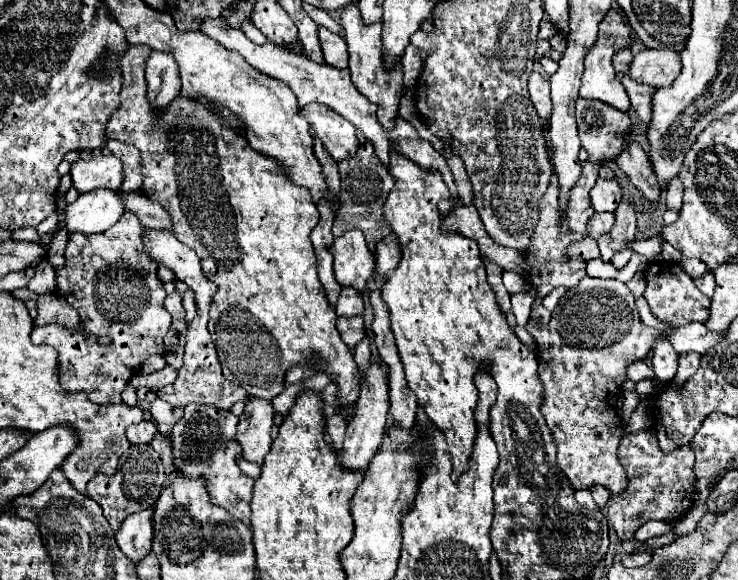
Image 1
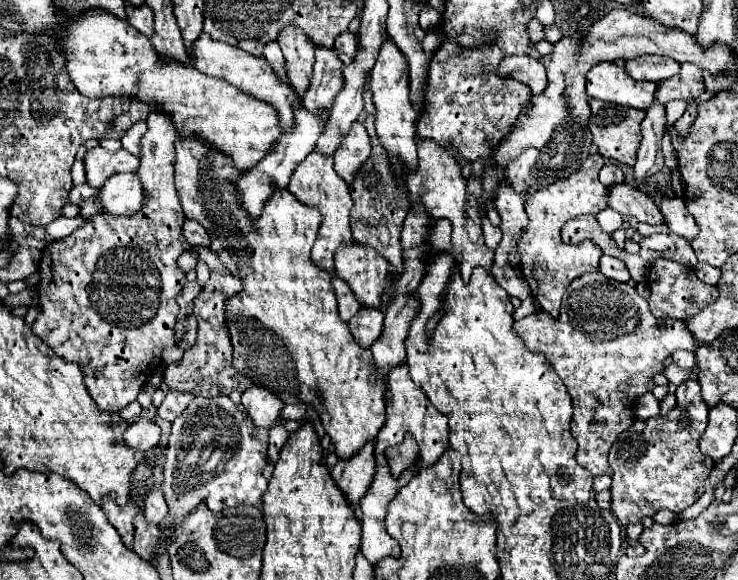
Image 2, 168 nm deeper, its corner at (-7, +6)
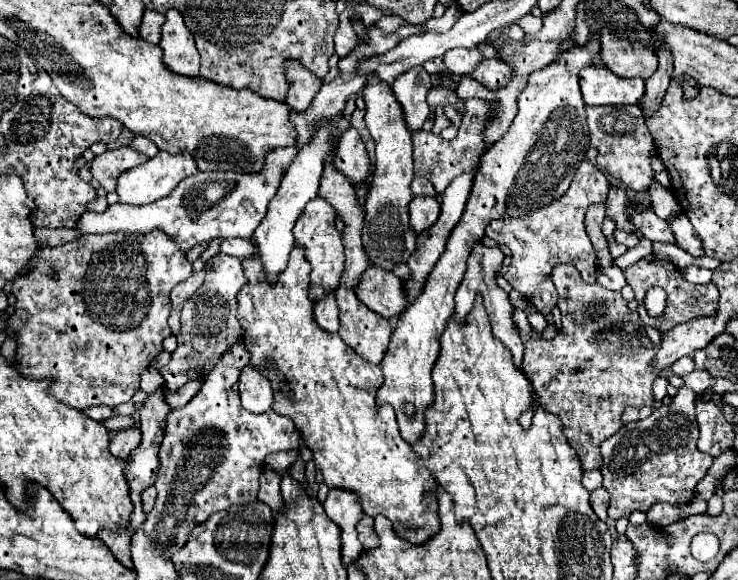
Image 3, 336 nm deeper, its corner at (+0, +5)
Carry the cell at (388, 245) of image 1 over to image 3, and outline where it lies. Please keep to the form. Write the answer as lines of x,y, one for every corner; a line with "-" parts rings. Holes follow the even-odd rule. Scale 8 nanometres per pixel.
418,195
412,199
408,209
410,209
412,227
416,227
416,233
420,233
420,231
424,231
436,223
436,219
440,215
440,199

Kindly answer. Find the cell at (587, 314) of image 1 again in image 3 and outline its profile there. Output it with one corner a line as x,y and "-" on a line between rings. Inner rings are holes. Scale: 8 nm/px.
556,265
552,271
552,281
558,293
558,309
562,313
562,329
552,339
538,339
536,335
524,343
524,371
528,379
532,381
536,395
540,399
540,405
544,411
550,411
560,417
562,421
562,433
568,439
568,445
576,451
582,469
600,469
602,467
602,455
600,455
600,443
608,437
612,437
620,427
620,415
628,405
644,407
654,403
652,395
652,383
658,377
656,371
652,371
652,359
660,345
660,333
652,327
644,327
638,313
630,311
626,301
618,291
610,291
600,287
598,283
584,283
578,275
578,271
572,265

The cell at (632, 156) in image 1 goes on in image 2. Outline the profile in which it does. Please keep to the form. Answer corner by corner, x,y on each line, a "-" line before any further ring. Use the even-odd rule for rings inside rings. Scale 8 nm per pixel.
659,192
659,210
663,212
665,222
669,224
669,230
691,240
697,234
697,226
695,220
691,218
691,214
685,208
685,200
675,200
671,196
667,196
665,192

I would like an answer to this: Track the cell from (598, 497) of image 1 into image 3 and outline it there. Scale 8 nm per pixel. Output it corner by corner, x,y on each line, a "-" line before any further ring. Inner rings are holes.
598,469
594,471
584,471
582,475
582,485
588,489
588,491
594,491
598,487
602,487
602,473

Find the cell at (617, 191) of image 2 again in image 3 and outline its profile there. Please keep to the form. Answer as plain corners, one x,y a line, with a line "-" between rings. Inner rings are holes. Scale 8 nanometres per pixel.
628,209
628,213
632,215
632,223
644,233
644,237
648,237
650,241
660,241
660,243
676,243
674,233
670,229
670,223
660,219
652,209
644,211
644,215

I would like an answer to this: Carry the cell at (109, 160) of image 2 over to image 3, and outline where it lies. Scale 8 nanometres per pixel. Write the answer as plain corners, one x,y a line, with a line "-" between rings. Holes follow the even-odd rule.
118,147
118,149
110,149
104,151
102,155
98,155
92,163
92,177
100,181
100,185
106,191
116,191
116,179
132,169
138,167
142,163
146,163
148,157
130,149
130,147

